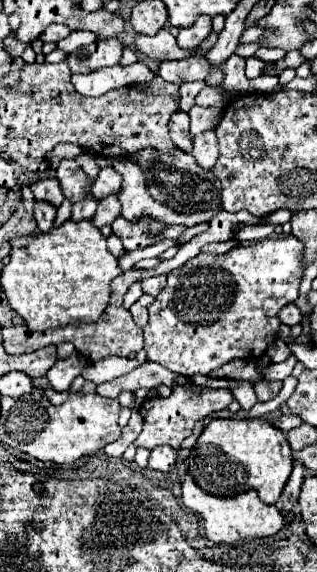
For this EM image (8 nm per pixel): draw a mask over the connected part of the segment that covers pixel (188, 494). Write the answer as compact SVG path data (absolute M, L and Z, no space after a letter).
M189 474L181 482L181 500L187 508L197 512L205 520L205 536L211 538L215 544L233 544L245 538L265 538L273 536L283 528L283 514L265 502L259 500L259 496L253 490L247 490L237 496L215 496L205 492Z

